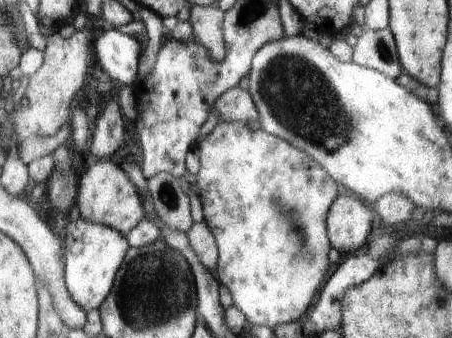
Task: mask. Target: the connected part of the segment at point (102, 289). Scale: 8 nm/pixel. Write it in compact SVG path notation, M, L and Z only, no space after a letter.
M81 217L77 219L77 222L72 221L64 243L64 282L72 300L80 305L85 313L99 310L101 305L107 301L115 275L123 263L127 249L130 248L130 245L127 245L127 240L114 228L89 222Z

